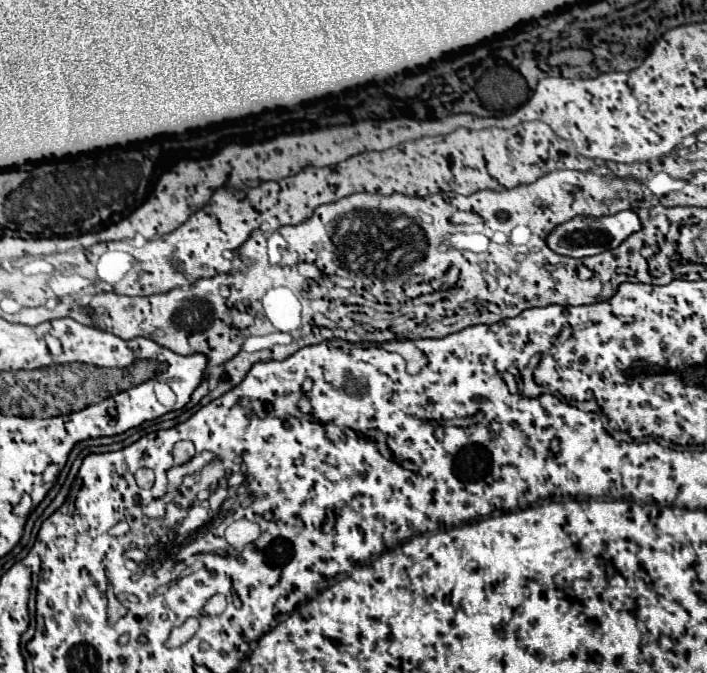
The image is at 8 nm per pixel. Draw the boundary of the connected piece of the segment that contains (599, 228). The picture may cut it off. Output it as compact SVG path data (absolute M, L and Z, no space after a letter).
M621 211L609 217L575 217L551 231L547 237L547 245L559 253L559 255L569 255L569 257L589 257L589 255L599 255L609 249L617 249L629 235L641 231L641 221L635 211Z

